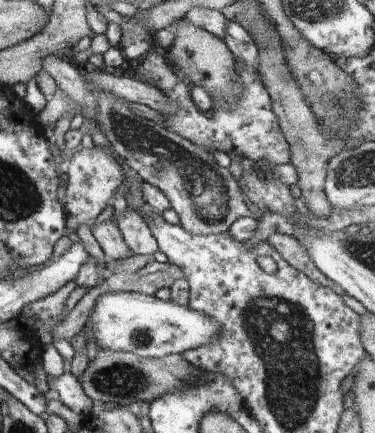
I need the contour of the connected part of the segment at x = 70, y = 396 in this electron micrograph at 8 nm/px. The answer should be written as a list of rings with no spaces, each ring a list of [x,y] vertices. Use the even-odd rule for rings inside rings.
[[[65,372],[58,377],[46,375],[45,380],[48,388],[58,392],[58,396],[65,406],[77,414],[91,415],[91,408],[96,403],[84,391],[84,386],[74,374]]]

